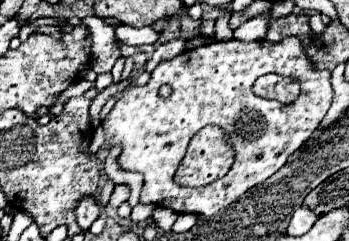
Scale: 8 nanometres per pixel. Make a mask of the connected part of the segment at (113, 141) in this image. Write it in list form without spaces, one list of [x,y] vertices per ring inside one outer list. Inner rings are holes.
[[[297,36],[275,44],[267,40],[241,42],[235,38],[203,44],[161,62],[145,86],[127,88],[117,98],[101,122],[105,132],[103,146],[107,150],[121,146],[121,154],[117,156],[119,166],[145,176],[141,202],[165,206],[179,214],[191,212],[209,218],[233,204],[249,188],[273,176],[313,136],[333,100],[329,76],[329,70],[319,70],[311,62]],[[269,72],[297,78],[301,84],[299,98],[291,104],[281,104],[255,96],[253,82]],[[161,84],[173,88],[167,100],[161,100],[157,94]],[[205,126],[219,126],[225,132],[227,142],[235,148],[235,164],[221,180],[201,188],[173,184],[173,174],[185,156],[185,146]]]

